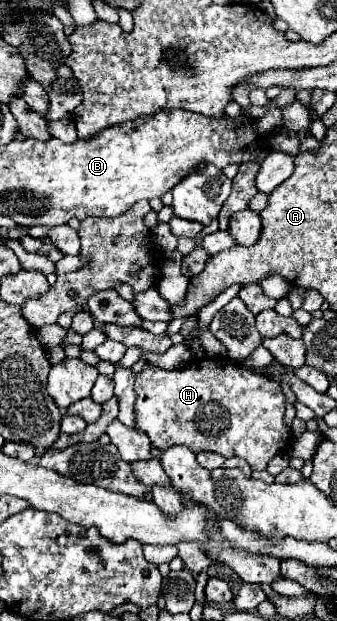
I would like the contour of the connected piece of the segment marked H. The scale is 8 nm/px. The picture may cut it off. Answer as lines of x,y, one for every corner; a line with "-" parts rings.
201,358
189,362
179,370
163,370
155,366
143,368
135,378
135,428
143,430
157,450
171,446
187,446
191,452
217,452
225,458
241,456
253,470
265,470
267,462
287,450
291,432
283,424
285,416
285,394
277,380
241,368
227,358

